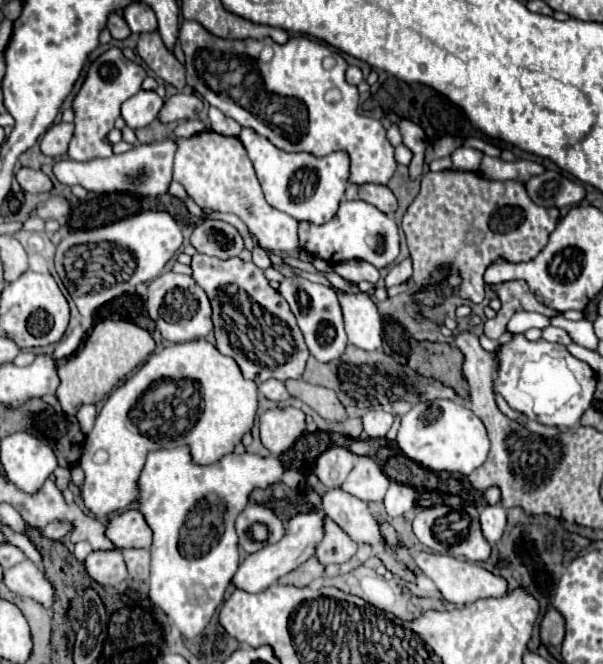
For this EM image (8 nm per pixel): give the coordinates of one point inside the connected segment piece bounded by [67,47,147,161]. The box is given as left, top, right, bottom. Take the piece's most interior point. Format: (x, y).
(111, 79)

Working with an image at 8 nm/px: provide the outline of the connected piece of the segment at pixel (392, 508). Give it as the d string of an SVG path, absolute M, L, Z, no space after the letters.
M391 481L385 497L391 497L391 503L385 503L385 511L391 517L399 517L415 507L417 491L409 485L401 485L397 481Z

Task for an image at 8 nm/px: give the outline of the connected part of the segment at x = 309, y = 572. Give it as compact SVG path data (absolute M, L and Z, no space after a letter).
M311 557L309 561L305 561L305 565L293 569L285 577L281 577L279 583L283 583L283 585L295 585L295 587L307 587L313 579L319 577L319 571L323 573L323 569L325 569L323 565L319 567L319 559Z

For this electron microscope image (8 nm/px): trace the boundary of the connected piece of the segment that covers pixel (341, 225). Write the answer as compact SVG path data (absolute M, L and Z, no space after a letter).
M347 201L339 203L335 217L323 225L315 225L309 221L299 223L299 243L309 255L327 261L329 265L337 265L339 261L361 259L377 269L393 263L399 255L399 231L393 219L381 213L377 207L365 201Z

